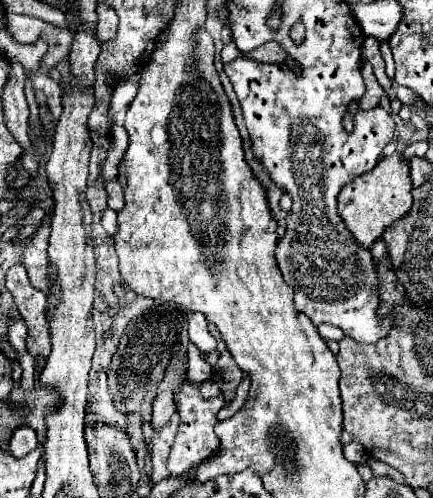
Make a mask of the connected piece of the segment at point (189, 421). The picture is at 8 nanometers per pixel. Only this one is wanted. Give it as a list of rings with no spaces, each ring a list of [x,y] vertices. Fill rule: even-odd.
[[[183,380],[181,388],[175,392],[173,398],[175,398],[181,422],[179,422],[179,428],[177,428],[177,436],[175,436],[175,442],[173,442],[173,448],[171,448],[167,468],[169,468],[171,476],[181,476],[183,472],[189,472],[199,462],[209,458],[213,454],[213,450],[219,448],[219,438],[215,438],[213,428],[217,424],[217,412],[225,406],[225,396],[219,394],[215,398],[203,398],[199,394],[199,384],[191,384],[191,382]]]

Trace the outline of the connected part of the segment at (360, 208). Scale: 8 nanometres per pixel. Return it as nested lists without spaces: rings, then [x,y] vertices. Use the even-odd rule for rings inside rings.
[[[393,152],[389,158],[381,158],[371,172],[357,176],[339,192],[339,214],[361,246],[369,248],[377,238],[381,238],[385,228],[411,210],[411,188],[413,184],[409,176],[409,164],[403,154]]]

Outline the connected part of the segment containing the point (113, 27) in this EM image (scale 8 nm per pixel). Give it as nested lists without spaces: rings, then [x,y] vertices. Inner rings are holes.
[[[99,4],[97,8],[97,14],[99,14],[99,22],[97,22],[97,38],[103,42],[103,44],[109,44],[115,40],[117,36],[117,14],[115,10],[109,6],[109,4]]]

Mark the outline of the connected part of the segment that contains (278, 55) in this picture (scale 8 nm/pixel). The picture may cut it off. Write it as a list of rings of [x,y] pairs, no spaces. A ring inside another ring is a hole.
[[[270,41],[252,50],[248,53],[248,57],[263,63],[283,62],[284,60],[297,74],[299,74],[299,66],[293,62],[293,59],[275,41]]]

